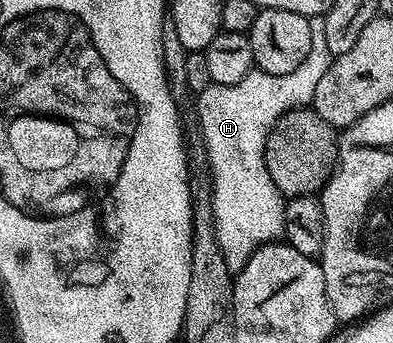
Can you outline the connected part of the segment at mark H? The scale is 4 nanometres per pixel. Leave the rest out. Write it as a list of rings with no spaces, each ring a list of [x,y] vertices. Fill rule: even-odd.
[[[309,17],[312,30],[312,50],[308,58],[292,70],[292,74],[273,76],[261,70],[251,70],[235,84],[210,84],[208,90],[197,93],[198,124],[206,143],[205,159],[214,178],[214,217],[216,238],[224,250],[228,270],[236,274],[262,244],[277,241],[284,230],[284,210],[287,197],[272,182],[264,162],[264,150],[272,126],[285,112],[313,105],[316,85],[330,69],[332,59],[324,38],[324,19]]]

